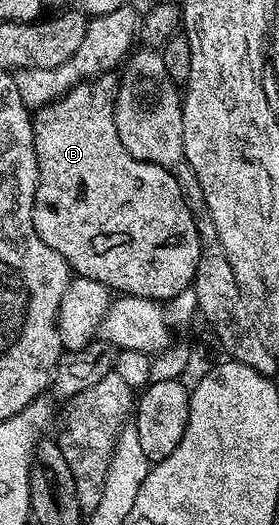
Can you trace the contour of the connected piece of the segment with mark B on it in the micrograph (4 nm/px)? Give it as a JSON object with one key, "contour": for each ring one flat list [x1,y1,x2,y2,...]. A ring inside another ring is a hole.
{"contour":[[83,81,67,91,61,99,47,103,45,107,39,107,33,112,34,121,34,148,38,158,38,184,36,185,36,197,34,198,34,208,32,209,32,221,39,237,60,257,66,259,71,272,75,276,83,275,92,281,100,281,104,286,110,288,111,292,122,295,135,295,145,299,155,301,169,301,175,299,181,291,187,290,193,284,196,273,197,262,200,261,201,241,198,236,198,221,190,211,190,206,186,204,186,199,182,196,180,185,168,169,164,169,155,163,140,161,128,153,126,143,120,141,120,133,116,129,114,120,114,95,112,87,106,81]]}

